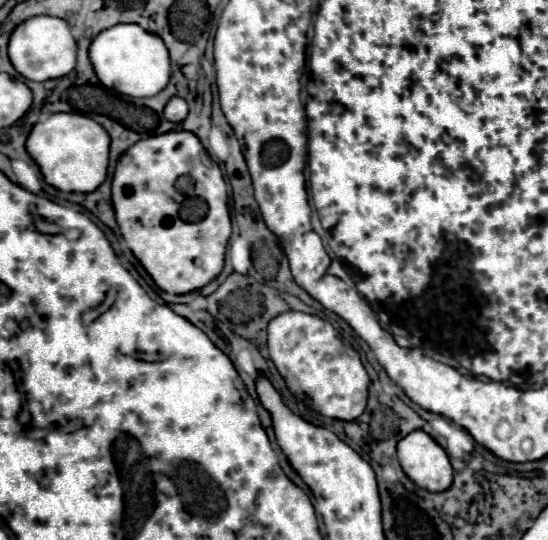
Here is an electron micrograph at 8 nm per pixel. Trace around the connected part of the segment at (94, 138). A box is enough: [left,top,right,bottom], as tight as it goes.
[26,114,108,192]

